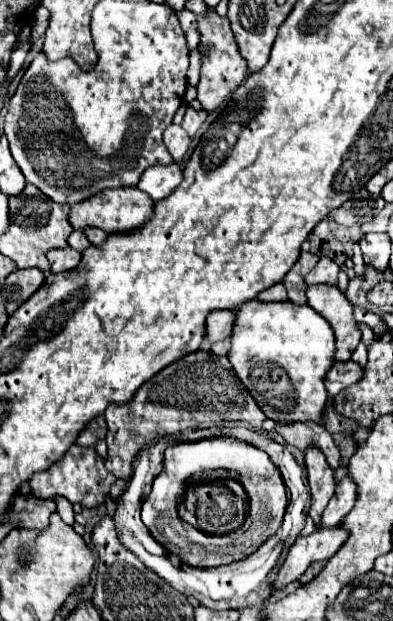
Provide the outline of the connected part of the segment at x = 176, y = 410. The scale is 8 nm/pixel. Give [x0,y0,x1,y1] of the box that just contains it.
[105,351,265,481]

